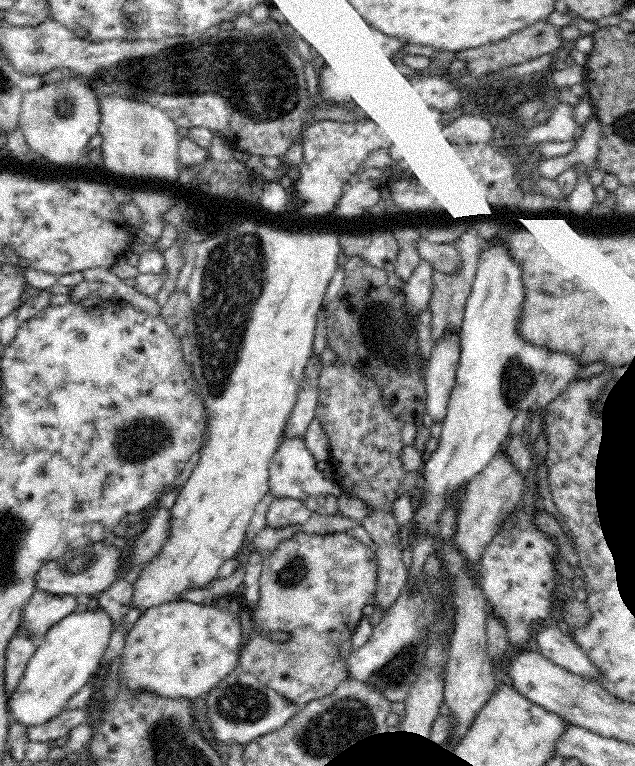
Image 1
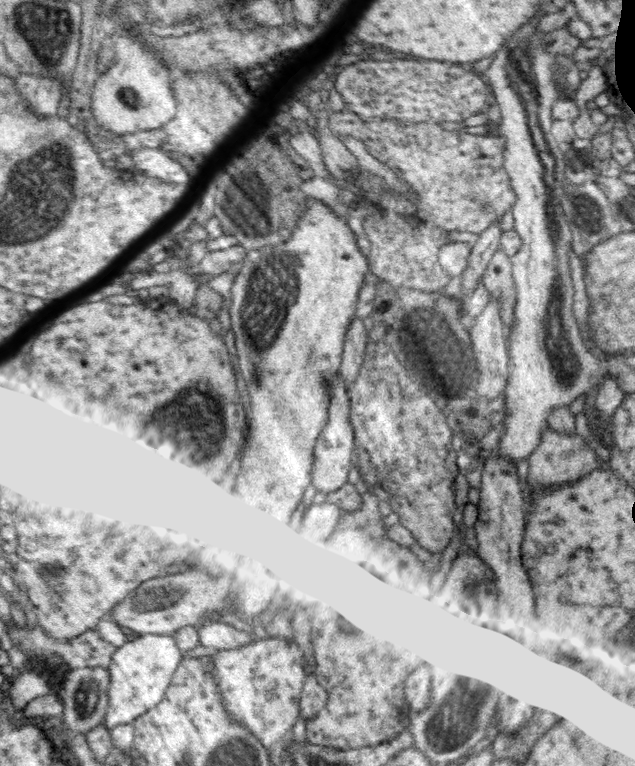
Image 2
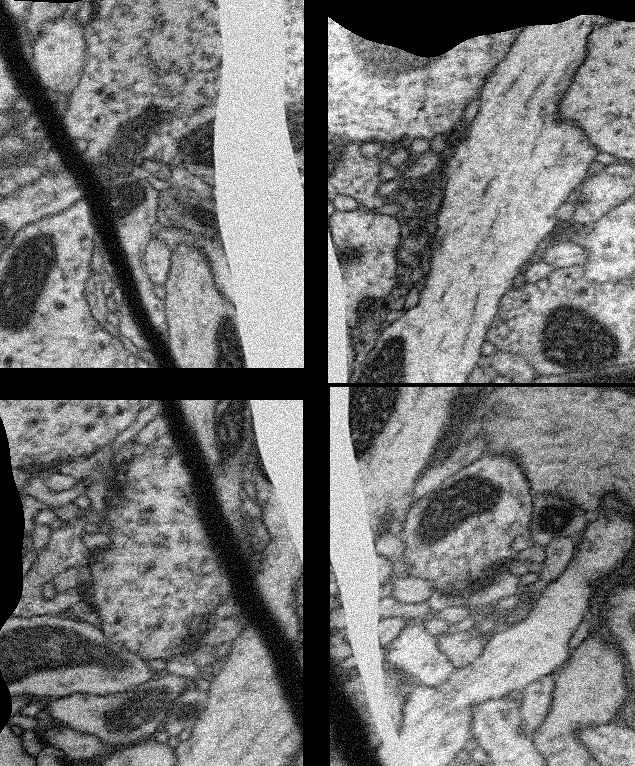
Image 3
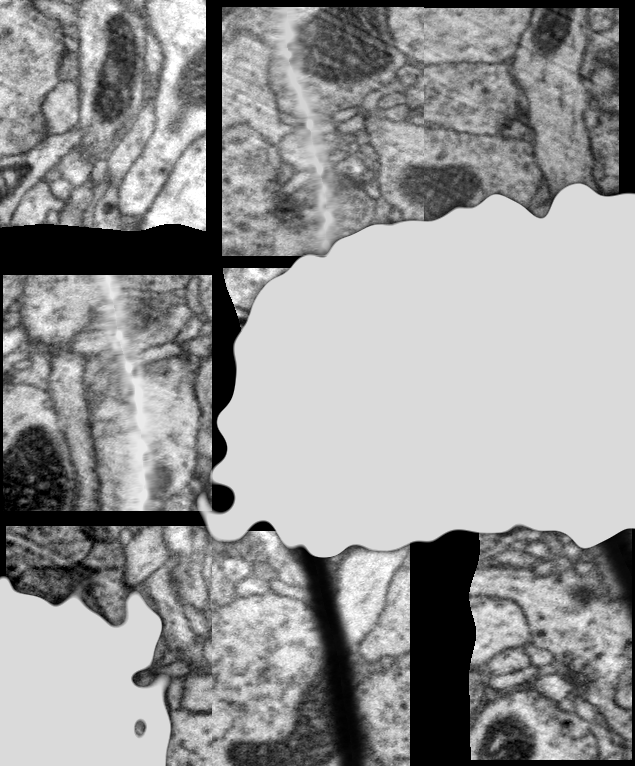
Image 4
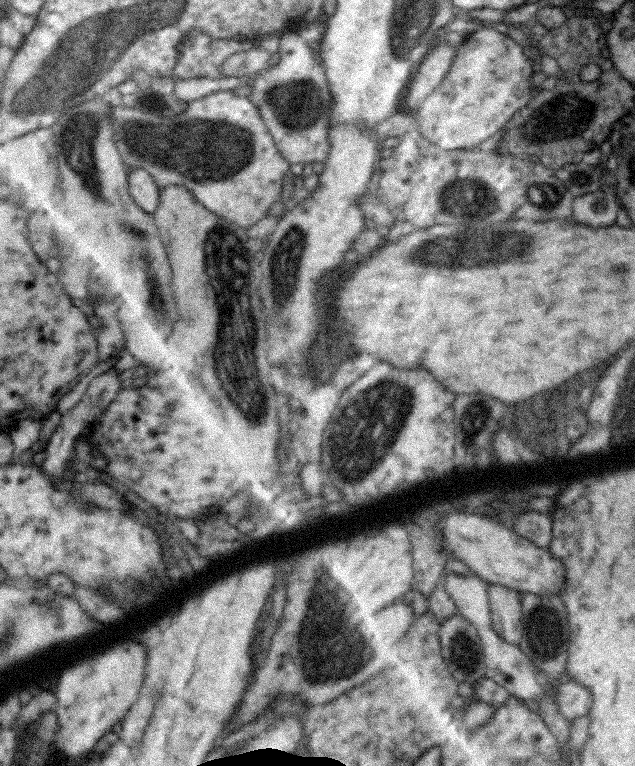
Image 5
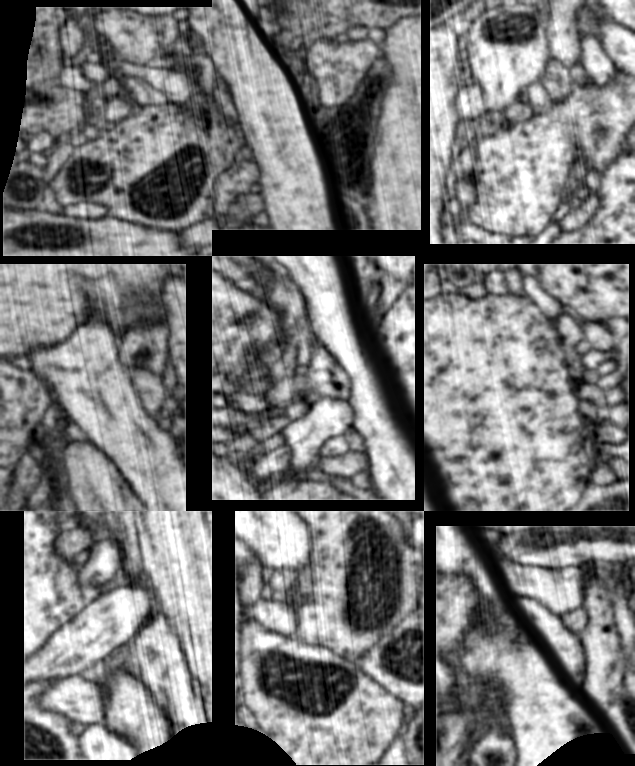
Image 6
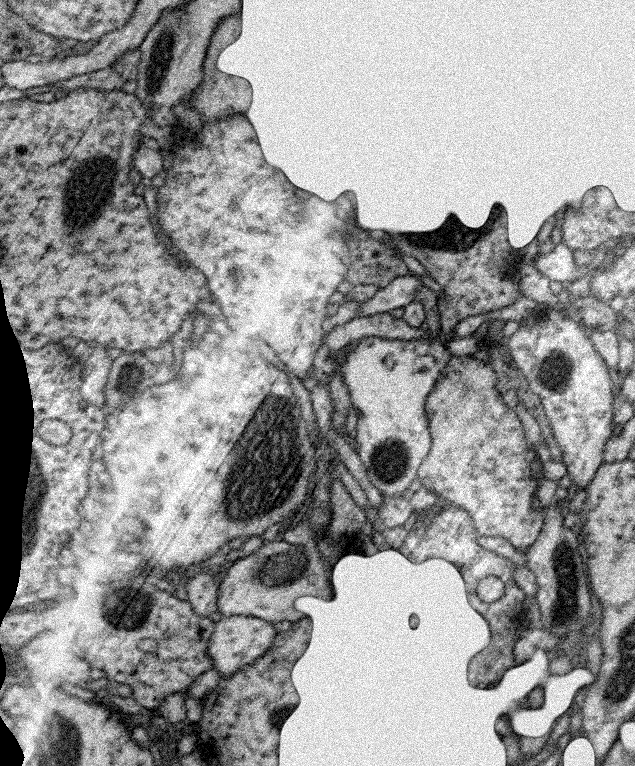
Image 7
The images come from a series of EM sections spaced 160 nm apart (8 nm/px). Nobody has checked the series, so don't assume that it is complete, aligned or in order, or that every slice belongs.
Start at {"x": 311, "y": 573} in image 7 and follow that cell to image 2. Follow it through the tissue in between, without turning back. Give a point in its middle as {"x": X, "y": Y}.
{"x": 162, "y": 605}

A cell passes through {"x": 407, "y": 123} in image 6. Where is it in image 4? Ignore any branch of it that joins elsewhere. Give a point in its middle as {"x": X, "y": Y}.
{"x": 237, "y": 92}

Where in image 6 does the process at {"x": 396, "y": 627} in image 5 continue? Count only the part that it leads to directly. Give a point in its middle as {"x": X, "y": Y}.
{"x": 275, "y": 616}

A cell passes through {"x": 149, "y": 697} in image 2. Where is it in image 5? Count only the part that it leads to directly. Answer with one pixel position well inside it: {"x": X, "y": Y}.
{"x": 99, "y": 686}

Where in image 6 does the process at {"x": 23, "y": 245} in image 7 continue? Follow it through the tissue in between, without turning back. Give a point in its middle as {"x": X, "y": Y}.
{"x": 520, "y": 169}

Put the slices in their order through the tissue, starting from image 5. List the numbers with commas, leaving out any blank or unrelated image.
5, 3, 6, 1, 2, 4, 7

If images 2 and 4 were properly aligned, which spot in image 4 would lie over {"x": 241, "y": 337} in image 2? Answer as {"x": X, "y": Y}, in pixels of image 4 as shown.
{"x": 72, "y": 402}

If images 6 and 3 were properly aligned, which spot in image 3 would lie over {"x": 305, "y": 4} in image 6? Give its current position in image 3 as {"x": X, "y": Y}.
{"x": 404, "y": 184}

